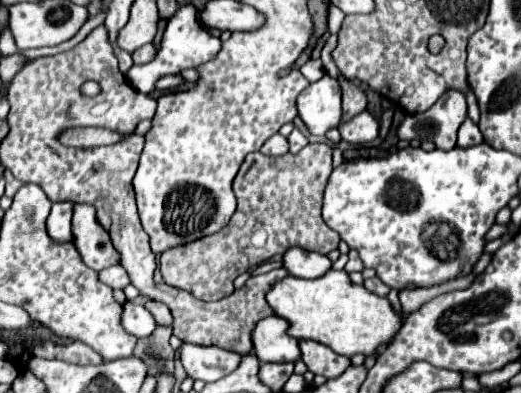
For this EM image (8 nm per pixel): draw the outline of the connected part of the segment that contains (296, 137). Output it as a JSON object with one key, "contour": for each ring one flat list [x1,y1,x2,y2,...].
{"contour":[[294,129,294,131,288,135,288,143,290,143,290,153,298,153,302,147,308,145,308,139,306,139,298,129]]}

